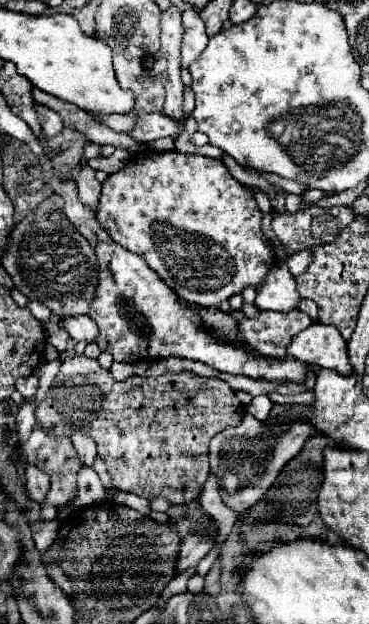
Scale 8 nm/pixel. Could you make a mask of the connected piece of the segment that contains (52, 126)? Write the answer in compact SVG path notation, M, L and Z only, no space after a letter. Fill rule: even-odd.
M37 105L37 111L41 115L41 127L43 127L43 133L45 137L53 137L53 135L59 135L65 125L63 125L63 119L59 117L59 113L55 113L53 109L45 107L45 105Z

